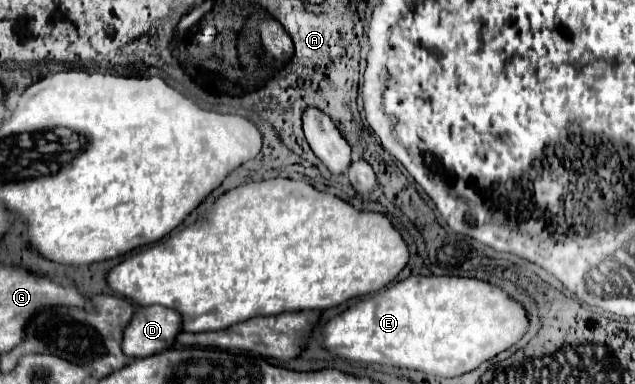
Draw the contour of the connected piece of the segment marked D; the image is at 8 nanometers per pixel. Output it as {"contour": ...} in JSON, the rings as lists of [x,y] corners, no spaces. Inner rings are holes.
{"contour":[[[160,305],[140,309],[124,331],[122,349],[130,357],[148,357],[176,345],[180,315]]]}

